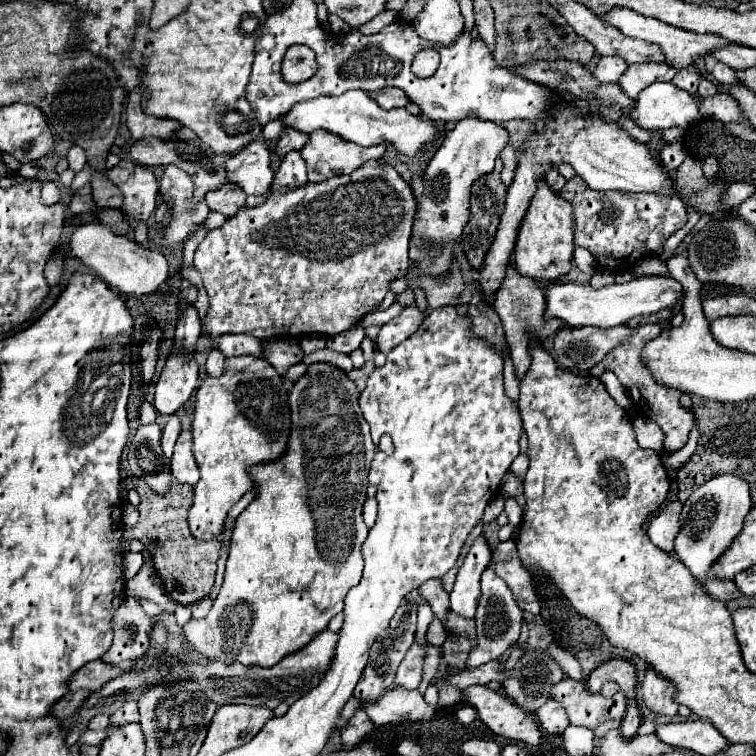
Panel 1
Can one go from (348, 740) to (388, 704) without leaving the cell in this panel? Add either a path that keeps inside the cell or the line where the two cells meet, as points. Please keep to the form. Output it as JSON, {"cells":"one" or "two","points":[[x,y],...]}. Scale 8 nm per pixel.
{"cells":"two","points":[[348,719],[351,718],[351,715],[354,715],[354,712],[359,707],[362,707],[366,711],[366,714],[370,717],[370,720],[376,726]]}

